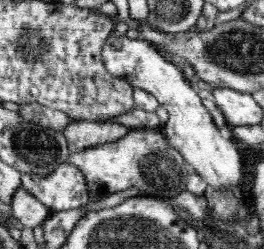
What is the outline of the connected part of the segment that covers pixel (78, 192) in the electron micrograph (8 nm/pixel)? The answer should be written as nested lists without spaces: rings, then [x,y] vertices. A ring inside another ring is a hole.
[[[67,161],[45,176],[22,173],[21,180],[26,191],[53,213],[78,209],[91,201],[85,175]]]

